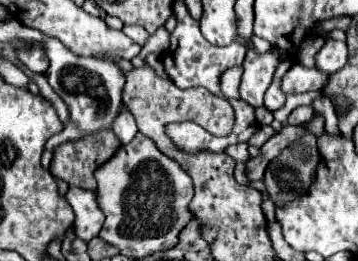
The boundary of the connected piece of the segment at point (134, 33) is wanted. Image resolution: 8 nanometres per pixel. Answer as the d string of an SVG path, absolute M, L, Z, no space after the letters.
M124 25L122 29L132 41L136 41L138 45L144 45L146 39L148 39L148 33L144 29L140 29L140 25Z

